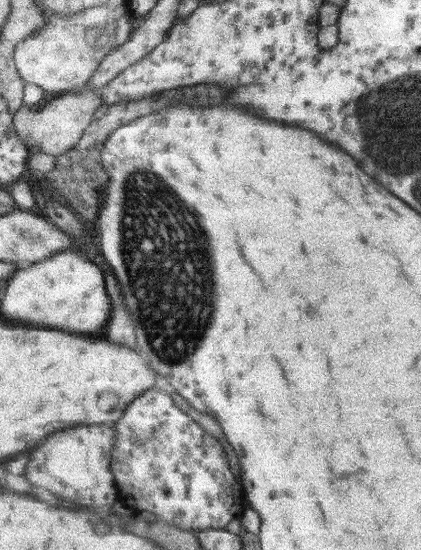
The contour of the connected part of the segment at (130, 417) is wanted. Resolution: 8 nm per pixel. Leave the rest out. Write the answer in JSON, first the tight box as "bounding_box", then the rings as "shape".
{"bounding_box":[112,389,246,531],"shape":[[[169,389],[142,393],[125,411],[124,416],[114,428],[118,441],[112,451],[112,467],[118,488],[120,502],[133,507],[136,511],[149,511],[165,523],[179,526],[187,531],[201,529],[225,529],[235,518],[240,518],[246,510],[246,496],[240,483],[235,479],[227,453],[221,443],[199,427],[187,413],[179,409],[173,401]]]}

